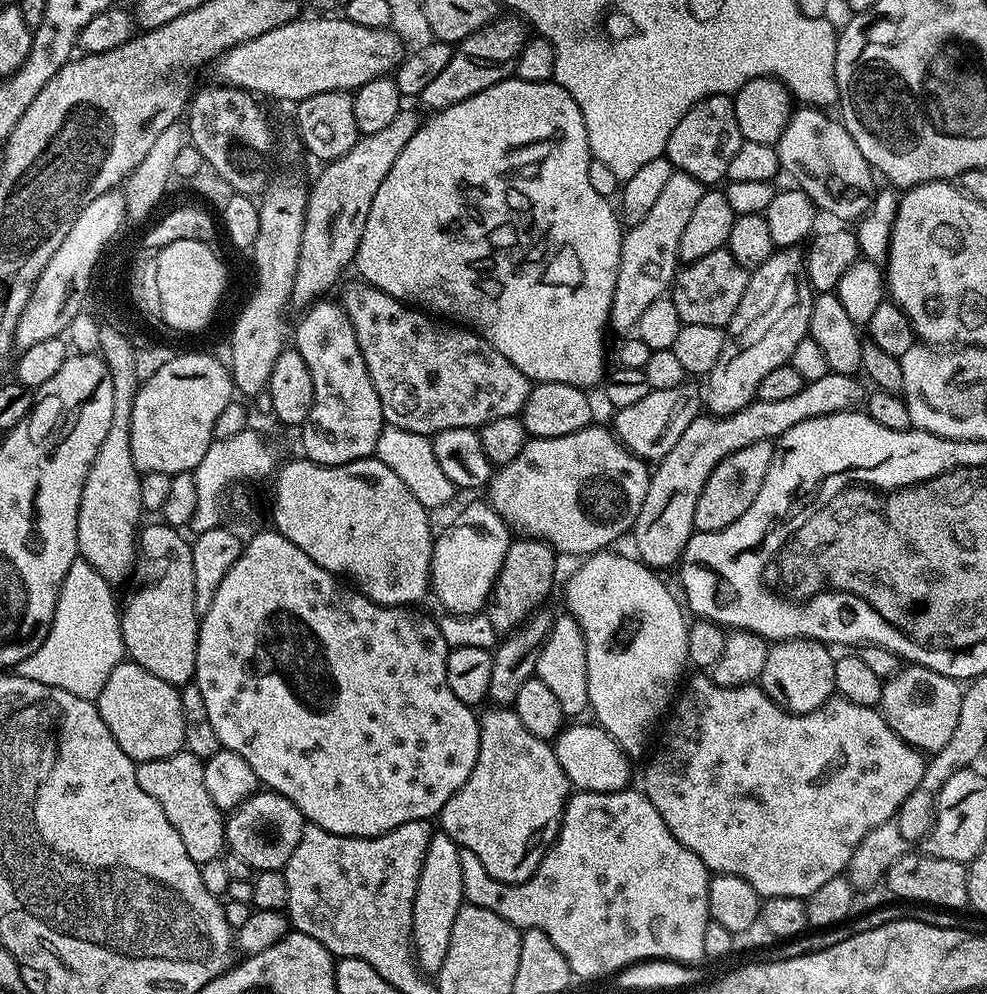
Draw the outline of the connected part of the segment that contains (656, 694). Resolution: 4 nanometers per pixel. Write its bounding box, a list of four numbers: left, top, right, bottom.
[564,551,690,758]

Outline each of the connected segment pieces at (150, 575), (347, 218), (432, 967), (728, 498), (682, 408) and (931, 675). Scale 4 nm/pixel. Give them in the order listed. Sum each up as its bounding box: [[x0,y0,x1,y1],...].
[[118,522,200,686],[291,110,421,309],[412,831,464,974],[694,440,773,532],[611,382,702,462],[878,663,963,754]]

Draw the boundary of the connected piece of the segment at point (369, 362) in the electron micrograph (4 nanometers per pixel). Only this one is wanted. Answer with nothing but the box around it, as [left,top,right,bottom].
[342,283,533,438]

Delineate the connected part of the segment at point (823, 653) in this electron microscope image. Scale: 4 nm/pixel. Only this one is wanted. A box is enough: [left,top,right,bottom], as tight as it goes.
[758,640,836,714]

